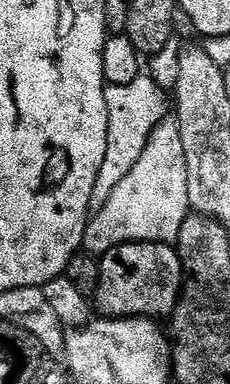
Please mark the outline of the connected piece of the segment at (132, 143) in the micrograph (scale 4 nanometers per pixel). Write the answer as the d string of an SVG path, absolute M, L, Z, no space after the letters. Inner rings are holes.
M146 73L126 85L107 86L108 147L104 149L100 173L96 173L96 185L92 185L91 212L104 209L104 201L112 197L112 189L116 189L116 185L120 185L120 181L132 171L140 153L144 153L144 145L148 145L148 137L152 137L152 129L167 119L166 103L168 107L168 93Z

